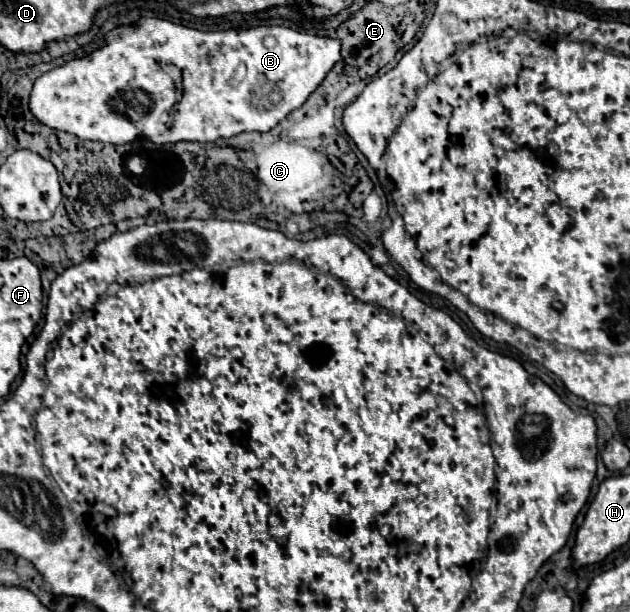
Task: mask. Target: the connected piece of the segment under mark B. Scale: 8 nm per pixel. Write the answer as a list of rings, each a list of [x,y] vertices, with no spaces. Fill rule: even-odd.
[[[139,17],[133,25],[121,25],[111,29],[105,35],[105,45],[99,47],[97,51],[83,55],[83,57],[75,57],[59,67],[53,67],[51,71],[43,73],[31,91],[31,113],[35,115],[37,121],[53,127],[53,129],[61,129],[67,133],[77,135],[79,139],[91,139],[91,141],[101,141],[101,143],[131,143],[139,137],[145,137],[153,143],[179,143],[179,141],[197,141],[197,143],[209,143],[215,141],[219,137],[233,137],[237,133],[243,131],[271,131],[281,119],[285,119],[293,109],[299,109],[307,97],[321,85],[321,81],[325,79],[325,75],[333,69],[333,65],[341,61],[341,39],[333,39],[333,37],[319,37],[319,35],[309,35],[309,33],[299,33],[295,29],[289,27],[249,27],[249,29],[239,29],[233,31],[229,29],[227,33],[221,31],[199,31],[199,29],[191,29],[185,25],[175,25],[171,21],[165,19],[157,19],[157,17]]]

